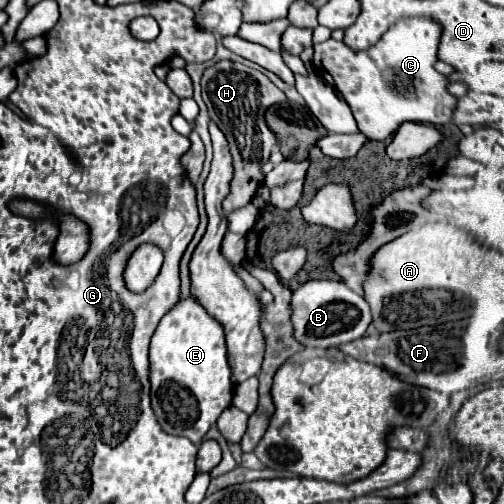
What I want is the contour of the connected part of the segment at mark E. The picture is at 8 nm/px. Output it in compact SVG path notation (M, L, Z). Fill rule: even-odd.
M193 297L179 301L157 323L149 343L149 383L151 407L161 429L169 435L187 437L195 445L231 405L233 385L223 329L193 303Z

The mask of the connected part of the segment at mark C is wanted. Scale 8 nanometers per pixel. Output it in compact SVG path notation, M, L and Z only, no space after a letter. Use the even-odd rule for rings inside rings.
M401 19L373 49L353 51L343 41L329 39L315 45L313 69L337 89L353 111L359 131L367 139L385 141L393 135L401 123L451 123L453 105L457 99L447 93L445 75L433 69L437 61L441 27L429 19Z

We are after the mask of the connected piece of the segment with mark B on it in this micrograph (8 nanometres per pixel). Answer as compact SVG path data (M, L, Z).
M341 281L303 283L299 289L293 291L289 307L291 307L293 337L303 347L321 347L321 349L339 347L343 343L359 339L371 321L369 305L365 305L365 299L347 289Z

